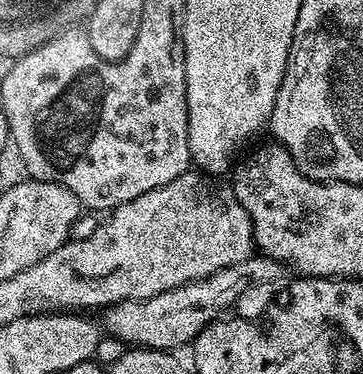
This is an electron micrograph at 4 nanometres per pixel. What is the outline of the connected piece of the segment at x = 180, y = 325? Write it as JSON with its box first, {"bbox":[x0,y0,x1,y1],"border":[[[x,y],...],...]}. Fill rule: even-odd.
{"bbox":[103,253,287,352],"border":[[[257,253],[239,265],[219,269],[205,279],[196,279],[150,299],[123,299],[120,303],[112,304],[104,312],[103,327],[110,336],[121,339],[126,345],[172,352],[177,349],[173,347],[192,344],[210,323],[225,313],[220,311],[227,310],[229,306],[232,308],[237,303],[237,298],[245,289],[263,282],[284,280],[285,274],[287,271],[282,264]]]}

